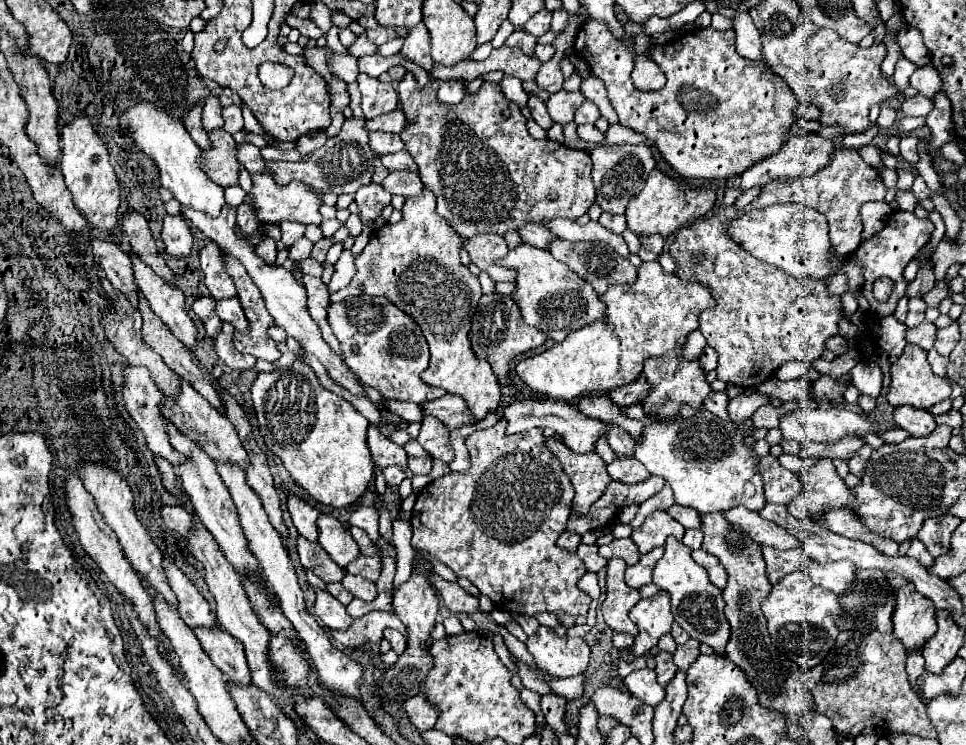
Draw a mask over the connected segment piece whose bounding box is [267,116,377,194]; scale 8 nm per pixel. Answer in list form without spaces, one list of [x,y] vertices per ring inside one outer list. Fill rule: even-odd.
[[[347,118],[337,136],[329,138],[321,148],[313,150],[301,162],[267,162],[267,166],[275,172],[273,178],[279,184],[289,184],[293,180],[311,184],[319,192],[335,192],[335,194],[355,194],[363,184],[371,182],[375,170],[377,154],[369,146],[369,130],[363,118]]]

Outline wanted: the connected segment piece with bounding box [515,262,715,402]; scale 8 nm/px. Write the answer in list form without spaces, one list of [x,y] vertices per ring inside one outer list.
[[[643,262],[637,270],[637,282],[631,288],[611,286],[601,300],[607,304],[609,322],[589,324],[571,332],[561,344],[517,362],[517,376],[531,390],[545,392],[555,400],[575,402],[589,394],[607,394],[621,388],[641,374],[643,360],[665,356],[677,344],[687,342],[687,334],[697,328],[699,314],[715,306],[707,286],[667,274],[659,262]]]

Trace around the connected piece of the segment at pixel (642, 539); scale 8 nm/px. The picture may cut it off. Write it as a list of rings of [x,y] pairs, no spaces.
[[[655,510],[645,518],[641,528],[633,530],[631,538],[639,546],[639,552],[645,554],[657,546],[665,546],[667,536],[675,536],[677,540],[681,540],[683,534],[685,534],[685,528],[679,522],[671,520],[667,510]]]

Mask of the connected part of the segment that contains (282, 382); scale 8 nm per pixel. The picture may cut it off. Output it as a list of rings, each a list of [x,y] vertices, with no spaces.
[[[287,338],[285,344],[297,356],[295,364],[275,372],[259,372],[251,386],[259,432],[295,482],[317,502],[337,508],[353,504],[375,474],[375,462],[367,446],[369,422],[343,396],[321,386],[311,366],[303,362],[295,340]]]

